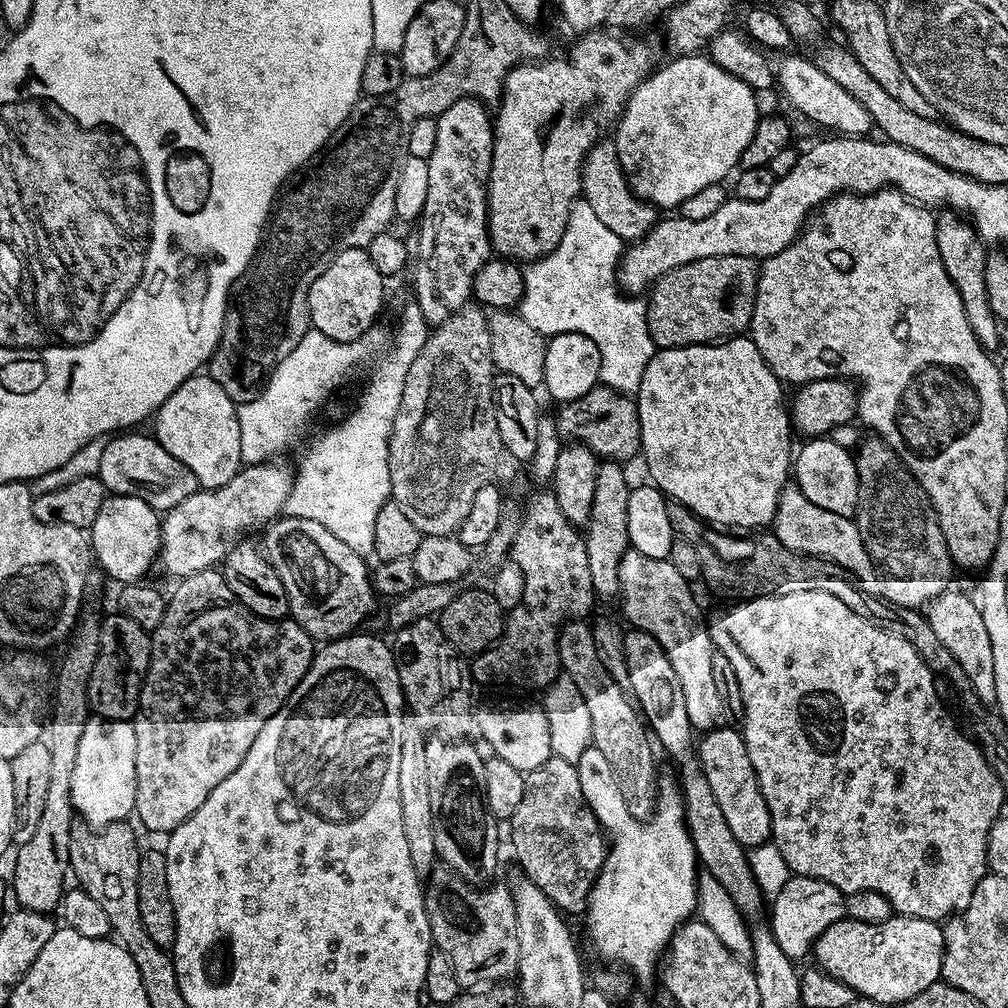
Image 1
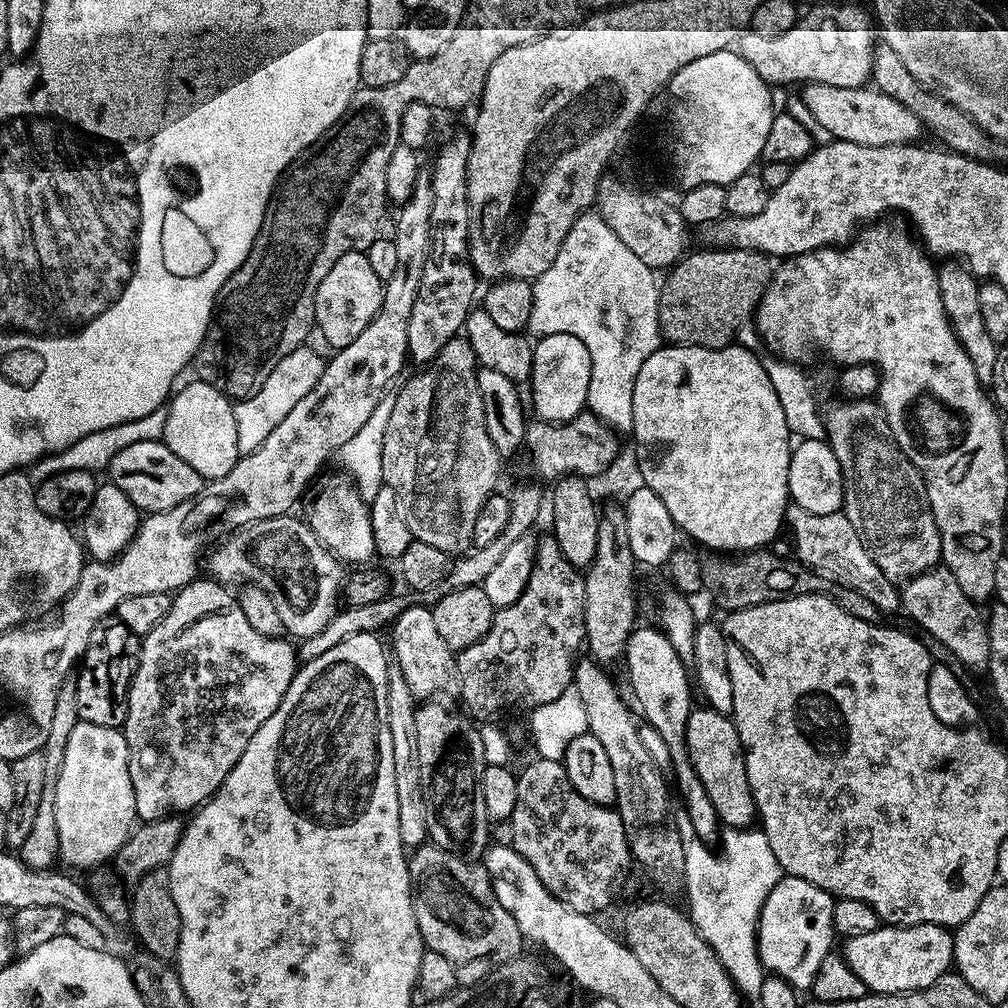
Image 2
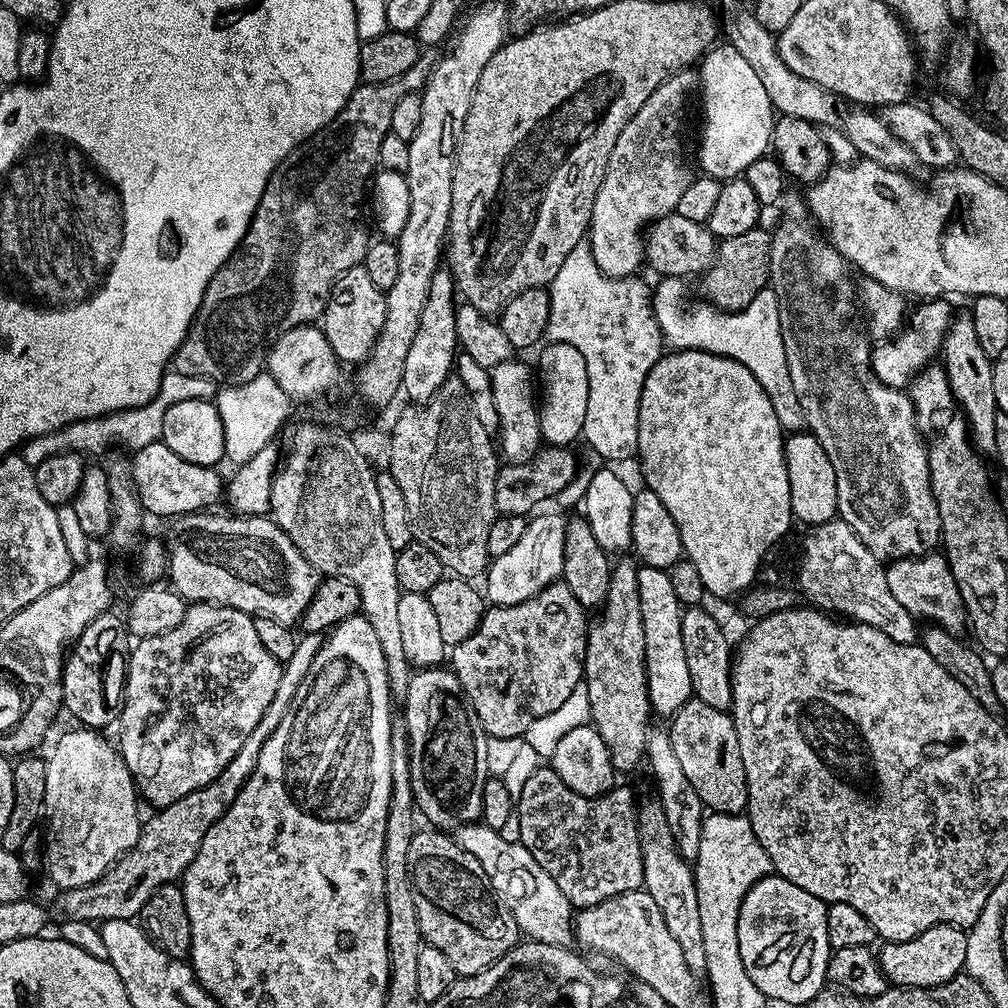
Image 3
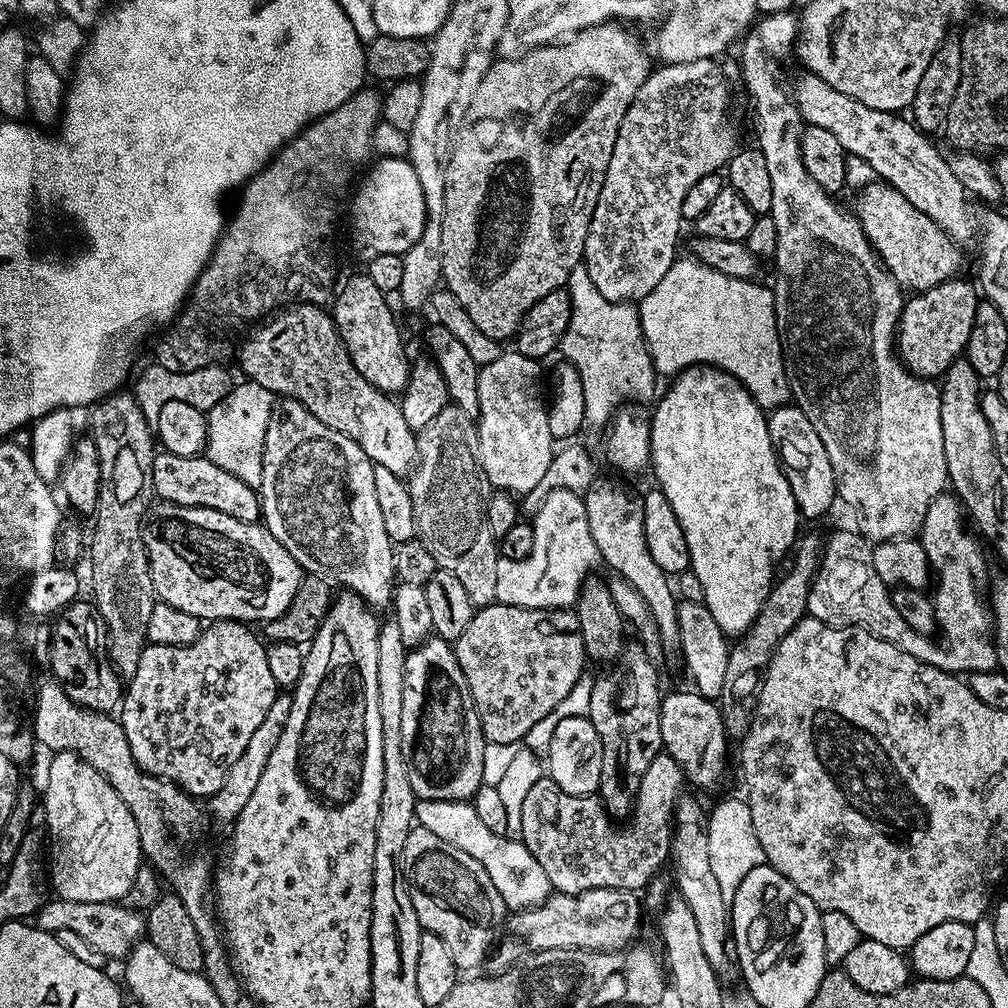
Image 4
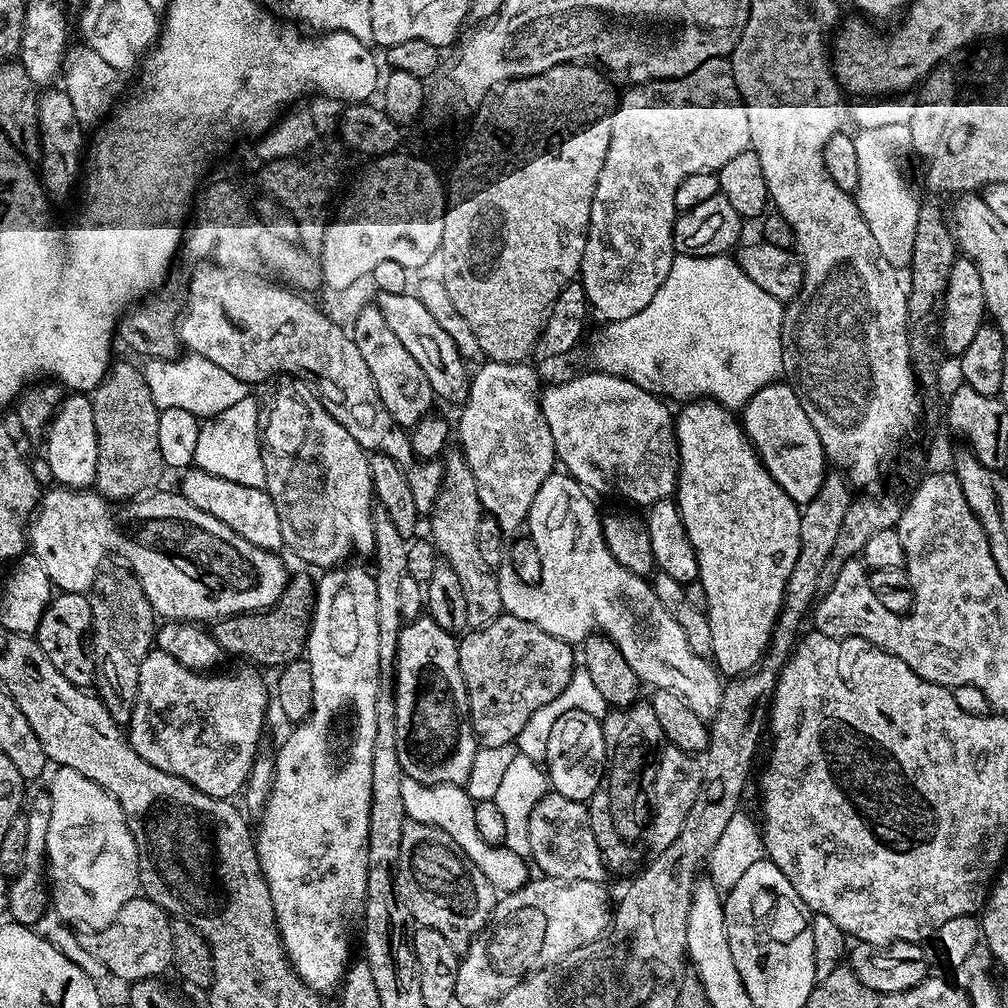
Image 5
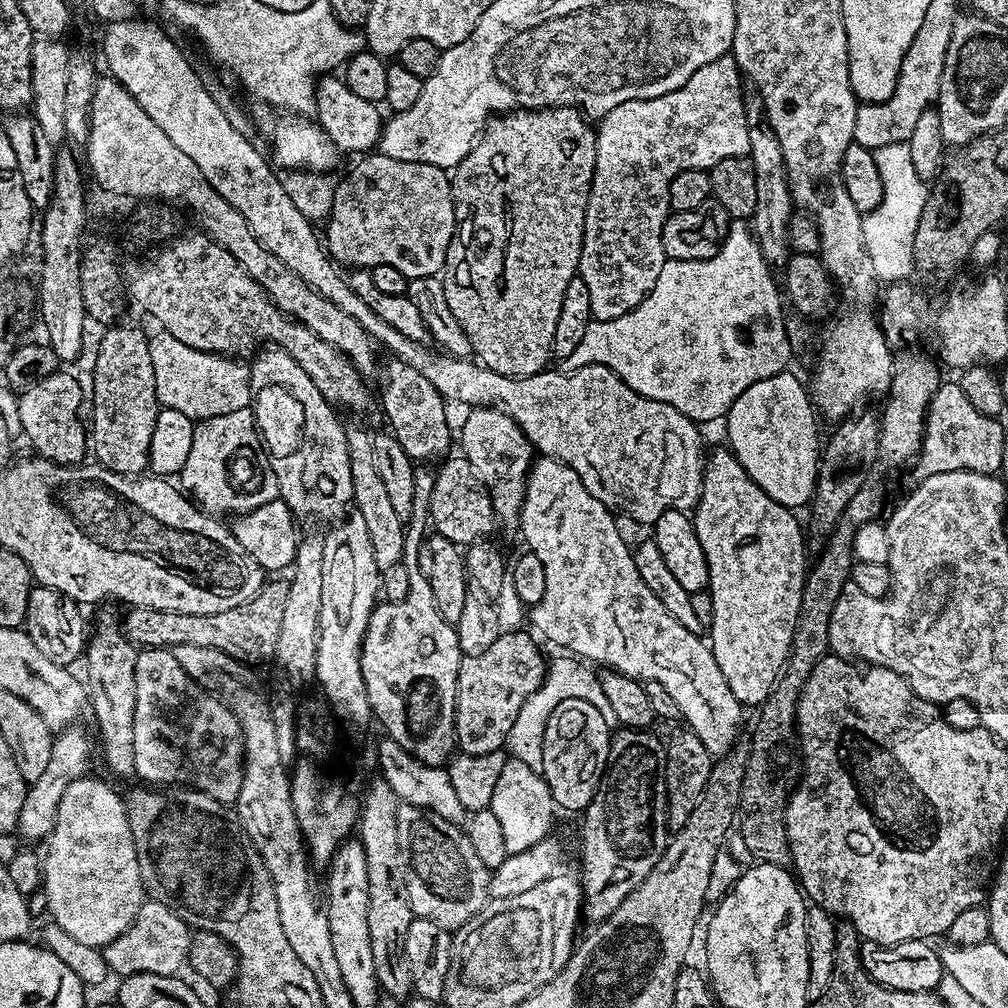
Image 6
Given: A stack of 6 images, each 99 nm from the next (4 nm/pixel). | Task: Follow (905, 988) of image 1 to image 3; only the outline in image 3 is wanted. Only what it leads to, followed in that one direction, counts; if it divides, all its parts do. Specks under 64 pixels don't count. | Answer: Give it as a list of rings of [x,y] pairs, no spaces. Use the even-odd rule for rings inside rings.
[[[939,924],[906,942],[885,943],[884,949],[879,949],[878,952],[880,969],[884,971],[889,982],[901,988],[933,988],[964,972],[967,937],[967,931],[963,928],[955,928],[953,924]]]

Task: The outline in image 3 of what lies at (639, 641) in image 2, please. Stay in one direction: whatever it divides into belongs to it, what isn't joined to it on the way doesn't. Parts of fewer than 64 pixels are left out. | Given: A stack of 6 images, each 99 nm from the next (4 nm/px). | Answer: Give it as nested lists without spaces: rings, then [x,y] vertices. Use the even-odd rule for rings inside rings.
[[[638,567],[638,598],[642,602],[642,630],[646,634],[648,697],[657,717],[671,718],[694,696],[689,663],[686,662],[685,643],[682,642],[682,605],[674,594],[669,573],[662,568]]]

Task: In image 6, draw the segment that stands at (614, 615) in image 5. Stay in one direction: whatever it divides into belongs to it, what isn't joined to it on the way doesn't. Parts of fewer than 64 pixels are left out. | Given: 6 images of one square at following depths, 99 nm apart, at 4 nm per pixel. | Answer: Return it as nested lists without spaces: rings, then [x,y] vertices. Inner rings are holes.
[[[540,458],[532,464],[528,471],[527,480],[525,481],[525,496],[524,504],[520,508],[520,522],[519,531],[524,531],[524,540],[527,551],[538,554],[538,558],[542,561],[542,566],[546,566],[546,594],[542,594],[542,602],[531,605],[530,608],[530,624],[537,633],[541,632],[546,639],[552,644],[557,644],[560,650],[571,654],[573,657],[581,658],[585,656],[593,665],[604,664],[605,669],[621,672],[632,679],[638,681],[653,680],[658,682],[658,686],[663,686],[666,694],[670,694],[670,698],[674,698],[674,702],[678,706],[680,716],[683,723],[691,728],[694,734],[698,734],[698,739],[702,742],[702,746],[706,746],[706,750],[710,750],[713,758],[719,758],[737,743],[740,732],[740,712],[742,712],[742,705],[738,702],[738,698],[734,698],[734,693],[730,691],[730,686],[726,686],[726,678],[722,678],[722,670],[718,670],[718,662],[714,662],[714,654],[710,647],[709,641],[703,635],[696,635],[686,630],[678,619],[674,618],[658,602],[658,598],[654,594],[654,590],[650,590],[650,586],[646,586],[646,582],[642,582],[642,578],[638,574],[638,566],[634,566],[634,558],[632,557],[632,548],[630,544],[620,537],[620,528],[616,525],[617,517],[613,515],[610,509],[598,502],[598,498],[594,498],[594,494],[590,494],[590,490],[586,490],[586,486],[582,486],[582,482],[578,478],[578,474],[574,474],[574,470],[570,470],[570,466],[566,466],[560,460],[551,458]]]

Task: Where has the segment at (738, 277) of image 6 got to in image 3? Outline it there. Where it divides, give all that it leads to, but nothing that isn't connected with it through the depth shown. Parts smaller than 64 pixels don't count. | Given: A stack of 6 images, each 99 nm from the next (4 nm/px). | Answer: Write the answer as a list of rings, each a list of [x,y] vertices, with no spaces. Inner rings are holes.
[[[665,276],[659,281],[660,285],[655,285],[652,293],[652,305],[654,306],[654,314],[656,321],[660,327],[660,333],[664,335],[664,343],[669,349],[683,350],[685,348],[693,348],[694,350],[702,350],[703,352],[713,352],[719,356],[729,356],[734,358],[734,362],[742,362],[742,366],[746,366],[750,370],[750,374],[754,374],[754,378],[758,378],[758,382],[762,382],[762,390],[766,390],[766,396],[770,398],[770,406],[774,406],[774,414],[778,414],[778,422],[785,433],[801,431],[805,427],[804,411],[802,410],[802,402],[798,402],[798,393],[794,391],[794,382],[790,382],[790,370],[786,366],[786,346],[782,346],[782,330],[778,322],[778,298],[772,293],[771,287],[763,288],[752,302],[746,305],[740,312],[723,312],[721,308],[714,307],[713,304],[707,302],[699,302],[700,304],[692,304],[692,300],[688,297],[688,288],[683,279],[678,276]]]

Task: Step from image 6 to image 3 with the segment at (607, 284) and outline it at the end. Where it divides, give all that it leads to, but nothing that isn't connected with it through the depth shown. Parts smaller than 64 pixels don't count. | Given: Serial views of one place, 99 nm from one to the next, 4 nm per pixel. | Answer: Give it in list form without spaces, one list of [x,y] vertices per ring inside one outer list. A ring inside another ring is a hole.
[[[695,71],[676,72],[646,102],[642,110],[622,126],[610,162],[602,178],[602,186],[594,198],[592,223],[588,225],[587,241],[592,246],[594,260],[607,276],[635,276],[645,263],[644,241],[646,229],[675,212],[678,198],[690,186],[694,171],[688,165],[684,149],[684,107],[688,95],[698,88]]]

